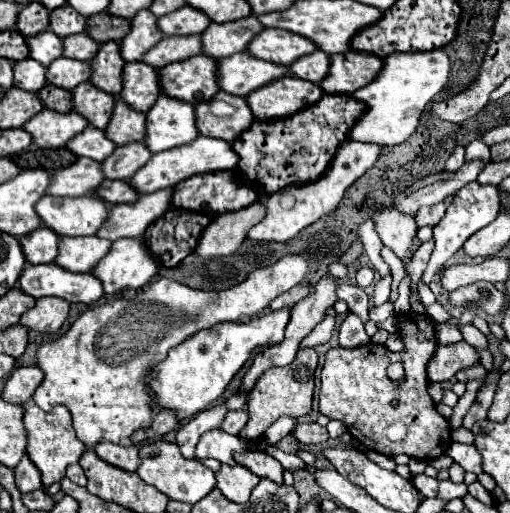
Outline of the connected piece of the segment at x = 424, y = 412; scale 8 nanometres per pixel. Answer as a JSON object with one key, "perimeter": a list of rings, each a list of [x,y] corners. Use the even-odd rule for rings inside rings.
{"perimeter":[[[407,312],[407,314],[397,314],[397,328],[403,340],[403,350],[401,352],[391,352],[387,350],[383,344],[365,344],[365,346],[357,346],[357,348],[333,348],[327,352],[325,356],[325,364],[321,370],[321,390],[319,390],[319,412],[329,416],[331,420],[339,420],[347,426],[349,434],[359,440],[365,448],[381,452],[385,456],[397,456],[397,454],[407,454],[411,458],[417,460],[433,460],[441,454],[447,452],[449,444],[451,444],[451,426],[449,420],[445,420],[437,408],[435,402],[431,400],[427,386],[429,386],[429,378],[427,378],[427,362],[431,360],[431,356],[437,350],[437,336],[435,336],[435,328],[433,322],[423,316],[423,314],[415,314],[415,312]],[[393,362],[401,362],[405,366],[405,380],[401,384],[395,384],[387,378],[387,366]],[[391,400],[399,400],[397,406],[391,406]]]}

